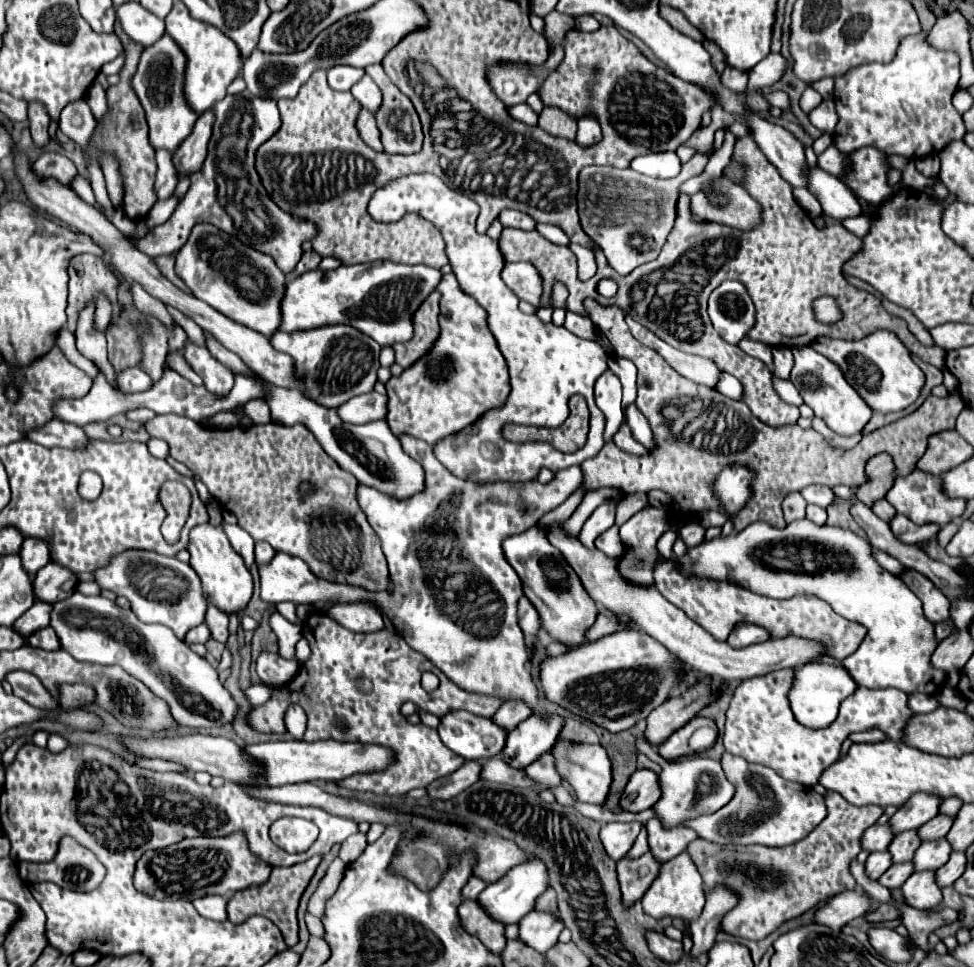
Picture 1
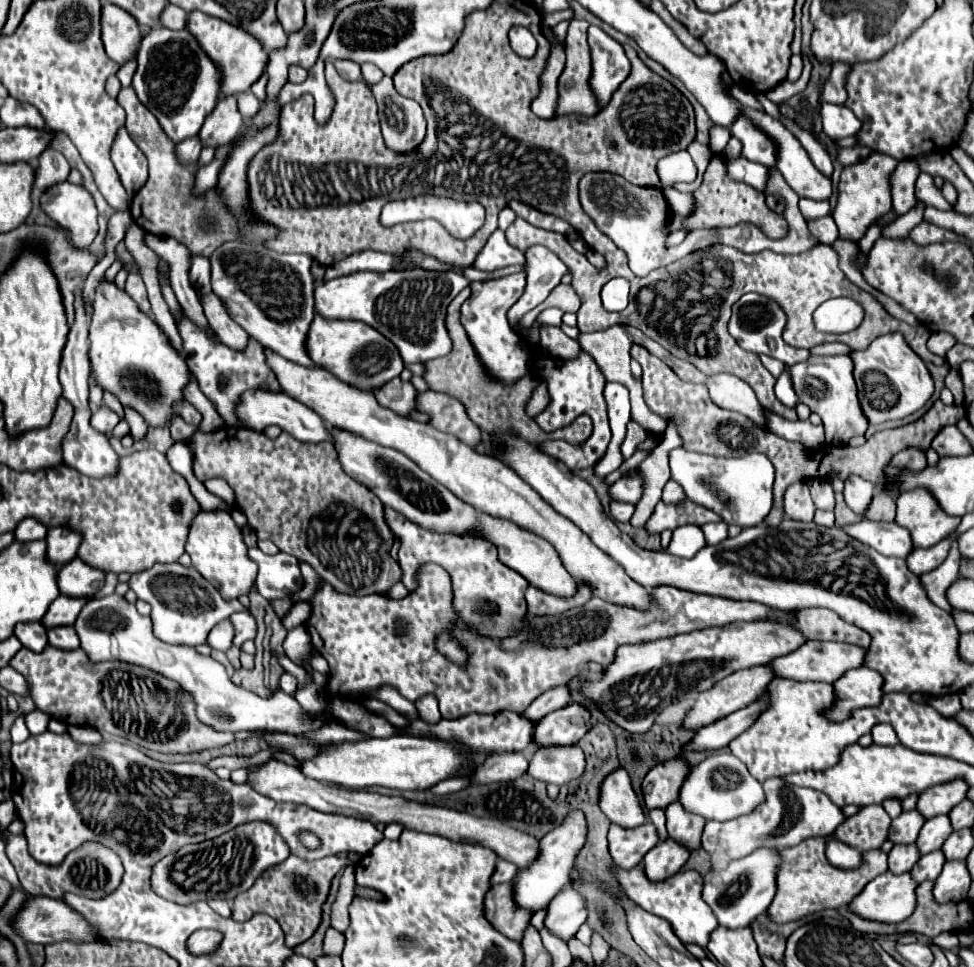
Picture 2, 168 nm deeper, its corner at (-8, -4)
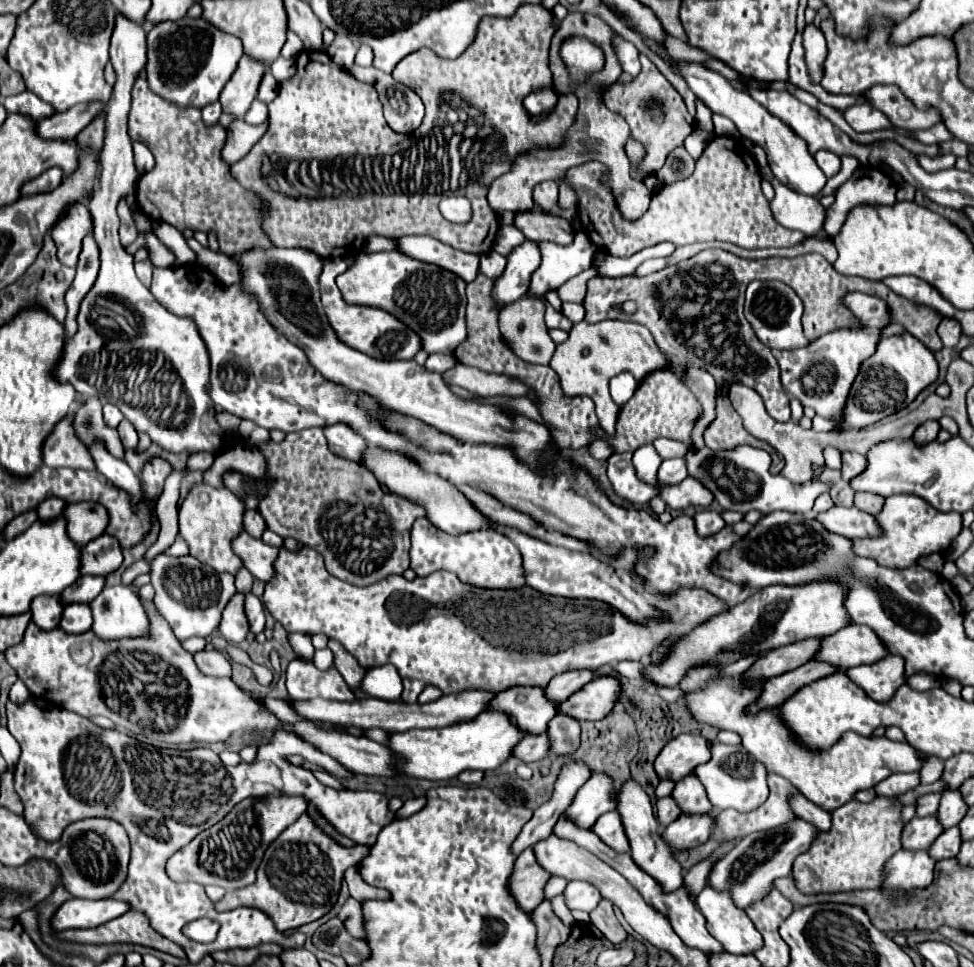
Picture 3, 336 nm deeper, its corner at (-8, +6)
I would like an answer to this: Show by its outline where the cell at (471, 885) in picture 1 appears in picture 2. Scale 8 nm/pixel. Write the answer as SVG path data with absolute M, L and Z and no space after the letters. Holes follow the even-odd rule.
M499 858L499 860L497 860L497 870L495 870L493 878L491 878L491 884L513 880L513 878L515 878L515 874L517 874L517 870L519 870L519 868L517 868L515 864L511 864L511 862L507 862L507 860Z

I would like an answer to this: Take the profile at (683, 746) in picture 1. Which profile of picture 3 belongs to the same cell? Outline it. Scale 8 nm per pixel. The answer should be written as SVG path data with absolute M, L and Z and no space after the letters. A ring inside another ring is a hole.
M809 662L803 664L801 668L795 668L791 672L785 672L781 676L769 678L763 688L761 694L757 696L757 700L753 704L749 704L749 708L745 708L745 714L757 714L761 710L769 710L775 706L781 706L789 696L793 696L793 692L797 692L801 686L811 684L817 678L829 676L837 672L837 668L833 668L831 664L825 662Z

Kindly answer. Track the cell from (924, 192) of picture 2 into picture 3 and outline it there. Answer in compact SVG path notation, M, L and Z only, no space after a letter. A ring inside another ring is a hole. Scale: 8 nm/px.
M925 154L917 155L919 164L921 164L923 170L927 170L927 172L939 172L939 170L943 170L943 168L952 168L955 166L956 159L957 157L952 154L935 156L935 158L929 158L929 156Z

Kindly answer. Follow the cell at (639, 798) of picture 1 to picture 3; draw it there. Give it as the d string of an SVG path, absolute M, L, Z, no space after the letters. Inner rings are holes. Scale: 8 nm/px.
M681 734L661 750L655 760L655 772L661 780L679 782L695 770L695 766L709 760L709 742L697 734Z

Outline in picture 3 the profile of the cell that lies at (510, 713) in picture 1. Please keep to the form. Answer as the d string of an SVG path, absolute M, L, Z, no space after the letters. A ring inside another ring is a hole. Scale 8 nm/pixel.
M569 670L569 672L563 672L561 676L553 676L553 680L547 684L545 698L555 700L555 702L563 702L573 692L577 692L579 688L583 688L591 680L593 680L593 672L589 672L589 670Z

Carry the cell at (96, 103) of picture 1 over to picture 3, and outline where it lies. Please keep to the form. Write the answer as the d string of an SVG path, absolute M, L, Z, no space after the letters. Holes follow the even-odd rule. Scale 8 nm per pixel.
M133 142L133 154L135 154L135 164L137 164L139 176L143 176L145 172L149 172L155 166L153 154L149 152L149 148L143 142Z

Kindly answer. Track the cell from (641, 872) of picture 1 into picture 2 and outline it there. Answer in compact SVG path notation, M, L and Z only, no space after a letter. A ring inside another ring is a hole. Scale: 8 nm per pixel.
M667 838L667 840L659 842L653 850L649 850L645 854L645 858L643 858L645 872L655 882L665 880L665 878L677 874L683 868L683 864L687 862L689 854L691 852L685 846L681 846L673 838Z

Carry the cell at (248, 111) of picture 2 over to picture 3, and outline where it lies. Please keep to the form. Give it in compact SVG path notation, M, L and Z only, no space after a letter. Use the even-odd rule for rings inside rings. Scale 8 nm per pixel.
M253 100L251 108L249 108L249 114L245 116L245 122L249 122L249 124L263 124L265 118L267 118L267 106L261 100Z

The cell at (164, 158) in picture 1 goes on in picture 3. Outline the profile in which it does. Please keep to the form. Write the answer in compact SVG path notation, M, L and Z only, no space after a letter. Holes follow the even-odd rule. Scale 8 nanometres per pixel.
M215 102L215 104L205 106L205 108L201 110L201 116L203 116L205 126L213 126L213 124L217 124L217 120L219 120L219 116L221 116L221 104Z

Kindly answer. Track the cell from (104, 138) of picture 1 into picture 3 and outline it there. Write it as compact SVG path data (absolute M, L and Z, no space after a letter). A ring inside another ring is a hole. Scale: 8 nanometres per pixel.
M137 78L133 84L133 100L131 100L131 112L129 112L129 138L151 146L149 150L155 156L155 168L143 174L137 182L137 204L145 216L159 222L163 220L181 232L185 228L193 232L205 232L205 234L215 232L219 248L227 256L255 248L255 246L271 246L269 238L259 226L261 208L257 198L237 184L237 180L229 174L229 164L225 164L219 156L225 144L225 130L219 124L215 124L213 128L207 128L201 122L199 110L193 110L193 108L181 110L161 100L159 96L149 92L147 82L143 78Z

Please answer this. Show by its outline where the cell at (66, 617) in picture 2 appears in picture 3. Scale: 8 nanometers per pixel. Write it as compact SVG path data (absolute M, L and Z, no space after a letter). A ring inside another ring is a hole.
M81 576L77 584L69 586L65 592L61 592L61 602L63 606L67 604L89 604L101 590L103 590L105 578L99 576Z

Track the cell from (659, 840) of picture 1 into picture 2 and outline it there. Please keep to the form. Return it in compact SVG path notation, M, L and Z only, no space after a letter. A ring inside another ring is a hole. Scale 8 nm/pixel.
M673 802L665 808L667 814L667 832L673 840L681 842L683 846L689 846L689 850L695 850L701 846L701 834L705 826L705 818L699 818L697 814L687 812L681 802Z

